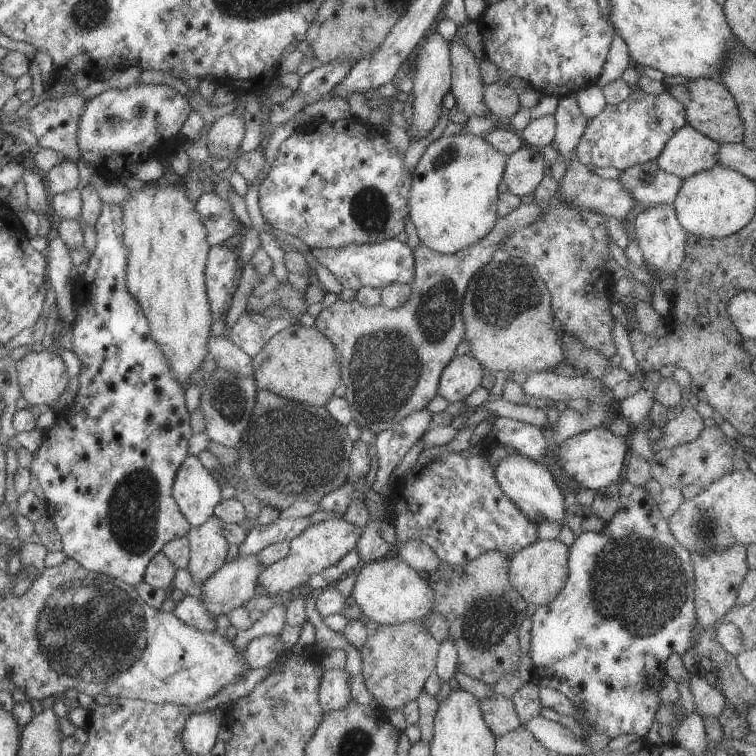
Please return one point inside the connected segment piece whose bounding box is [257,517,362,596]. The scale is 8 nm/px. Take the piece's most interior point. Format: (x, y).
(318, 546)

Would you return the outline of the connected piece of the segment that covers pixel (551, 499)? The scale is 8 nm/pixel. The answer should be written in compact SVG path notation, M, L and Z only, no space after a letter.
M519 453L506 454L497 461L494 477L503 494L536 524L541 521L555 521L560 524L565 510L563 507L564 495L559 492L545 464Z

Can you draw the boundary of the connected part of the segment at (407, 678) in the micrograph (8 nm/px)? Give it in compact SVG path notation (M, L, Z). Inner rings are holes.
M420 620L379 625L368 634L363 646L358 650L362 664L360 673L378 708L390 711L416 700L424 690L423 683L429 674L434 672L439 645Z

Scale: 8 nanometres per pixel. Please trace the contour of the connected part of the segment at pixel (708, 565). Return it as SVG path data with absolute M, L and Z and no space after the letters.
M733 545L710 557L693 557L692 567L694 568L694 610L696 612L696 621L702 627L718 624L721 622L722 616L731 607L735 606L738 588L741 586L749 569L746 563L746 547Z

